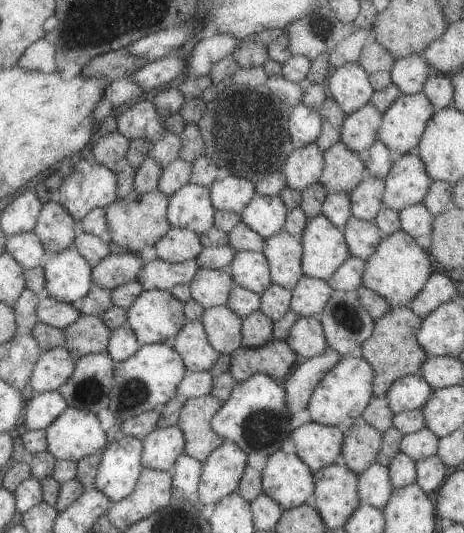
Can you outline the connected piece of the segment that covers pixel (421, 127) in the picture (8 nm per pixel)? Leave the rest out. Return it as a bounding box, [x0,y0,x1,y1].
[377,93,434,154]

